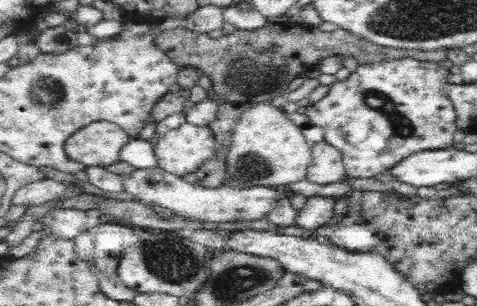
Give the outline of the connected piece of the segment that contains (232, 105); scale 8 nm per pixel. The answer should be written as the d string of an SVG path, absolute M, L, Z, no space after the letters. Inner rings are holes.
M266 24L257 30L234 30L232 34L213 39L207 34L187 30L184 25L172 30L162 31L154 38L156 48L164 51L172 62L183 69L194 67L201 75L212 81L210 93L218 103L218 112L209 127L216 141L212 156L193 173L181 177L196 186L218 187L227 176L226 154L231 146L232 131L240 115L255 104L271 101L286 93L288 85L298 76L315 68L315 64L324 57L353 56L358 64L381 62L384 59L415 58L426 62L444 62L448 58L446 49L440 50L400 50L378 46L368 42L348 30L338 28L332 32L323 32L318 27L305 24L290 25Z

